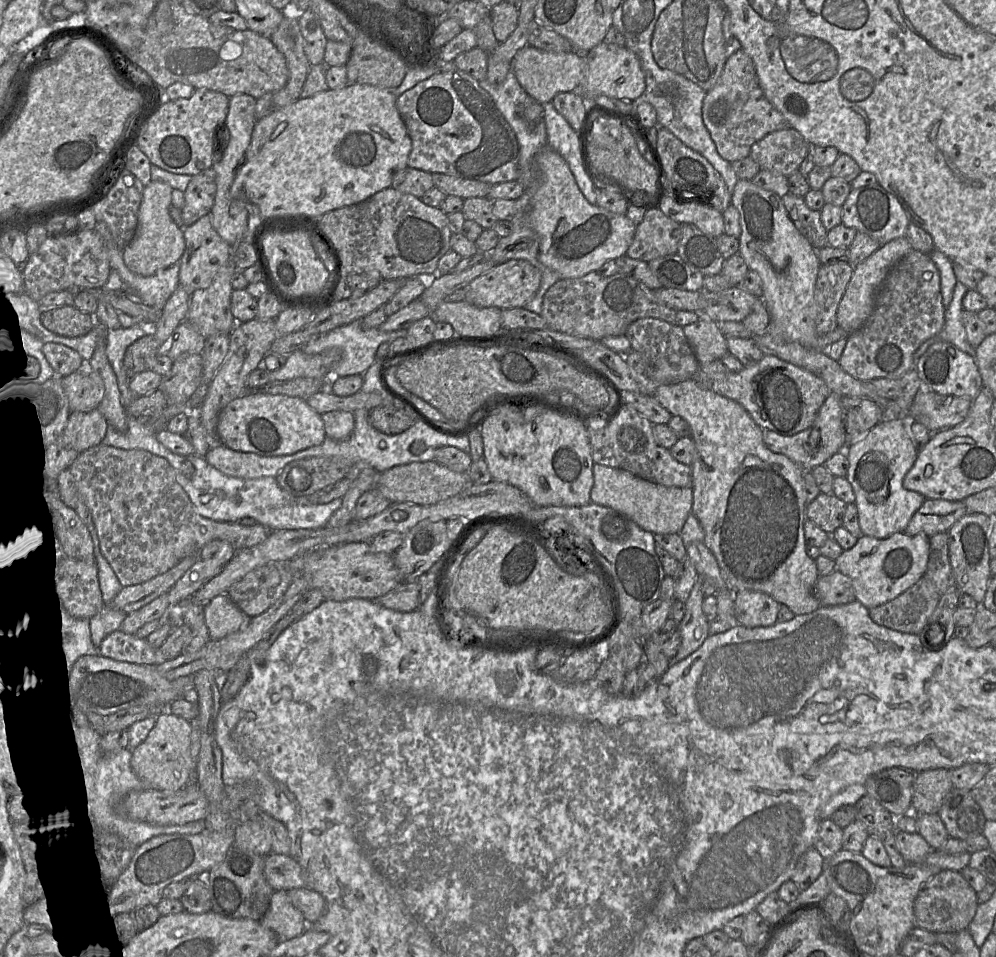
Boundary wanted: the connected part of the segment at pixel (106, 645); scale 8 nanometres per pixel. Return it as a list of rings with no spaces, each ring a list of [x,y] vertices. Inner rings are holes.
[[[120,629],[107,635],[98,646],[100,655],[118,661],[144,665],[158,665],[157,648],[149,645],[146,638],[122,632]]]

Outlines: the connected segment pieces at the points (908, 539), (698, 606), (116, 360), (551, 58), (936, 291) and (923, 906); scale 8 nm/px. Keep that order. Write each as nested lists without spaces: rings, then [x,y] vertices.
[[[903,532],[892,534],[884,539],[862,535],[852,548],[843,550],[841,555],[834,561],[835,570],[851,579],[856,600],[867,609],[871,609],[896,598],[923,577],[927,568],[928,557],[928,537],[924,534],[909,536]]]
[[[697,574],[696,582],[685,602],[686,612],[678,625],[681,644],[675,657],[670,659],[672,663],[682,661],[691,655],[709,636],[709,622],[702,609],[705,598],[702,592],[702,582],[704,579],[705,577]]]
[[[139,325],[129,328],[121,327],[110,331],[106,330],[105,352],[115,373],[120,392],[120,401],[124,408],[134,401],[136,396],[128,386],[130,379],[127,378],[124,371],[123,355],[130,344],[147,334],[149,334],[149,330]]]
[[[526,45],[520,49],[510,64],[518,82],[529,96],[539,103],[551,102],[561,92],[576,92],[586,75],[586,54],[572,50],[569,52],[547,52]]]
[[[912,249],[887,274],[877,292],[870,317],[846,338],[846,346],[839,359],[840,366],[862,381],[900,379],[914,369],[916,350],[942,331],[945,310],[939,270],[928,254]]]
[[[942,870],[919,891],[914,902],[915,927],[933,933],[958,933],[968,929],[978,907],[978,894],[960,871]]]

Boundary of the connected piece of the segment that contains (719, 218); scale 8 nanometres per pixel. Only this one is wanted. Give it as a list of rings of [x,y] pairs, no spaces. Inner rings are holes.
[[[666,185],[666,193],[660,209],[672,220],[681,223],[694,224],[703,232],[717,238],[725,233],[723,213],[709,204],[682,202],[673,194],[672,187]]]

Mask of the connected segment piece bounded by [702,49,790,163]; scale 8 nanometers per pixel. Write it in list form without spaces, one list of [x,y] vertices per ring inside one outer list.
[[[743,49],[726,59],[719,81],[706,92],[703,122],[719,155],[730,163],[748,157],[754,143],[769,133],[790,127],[786,118],[765,97],[754,63]]]

